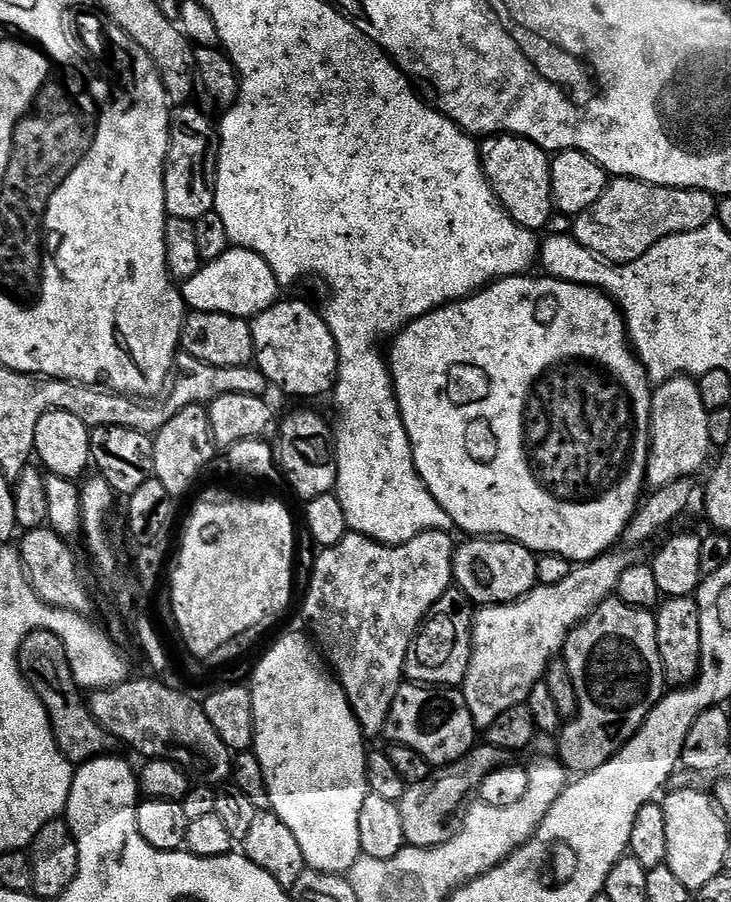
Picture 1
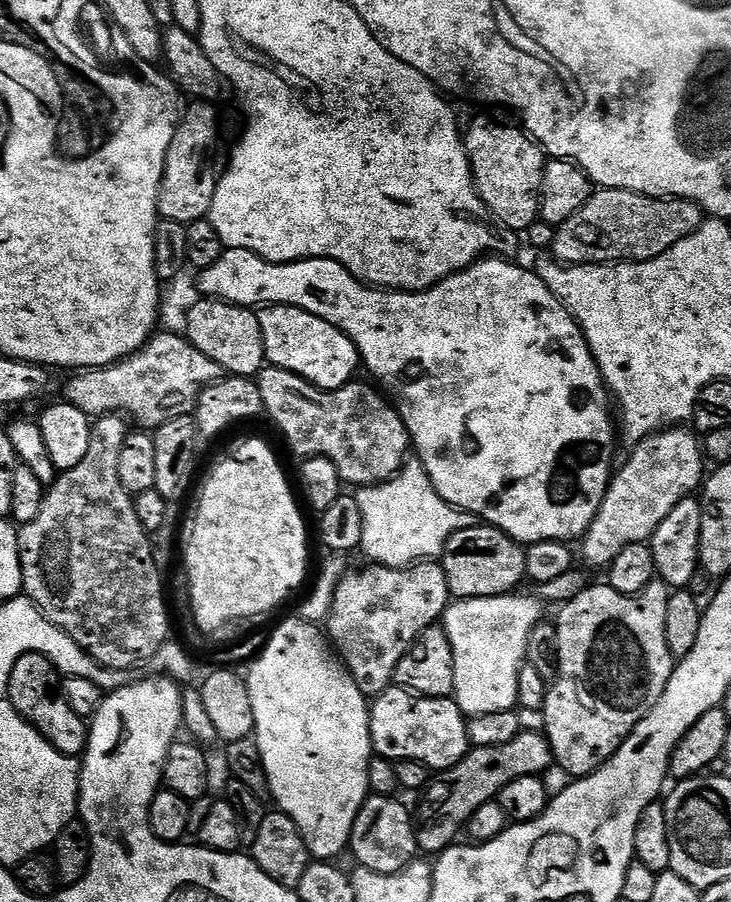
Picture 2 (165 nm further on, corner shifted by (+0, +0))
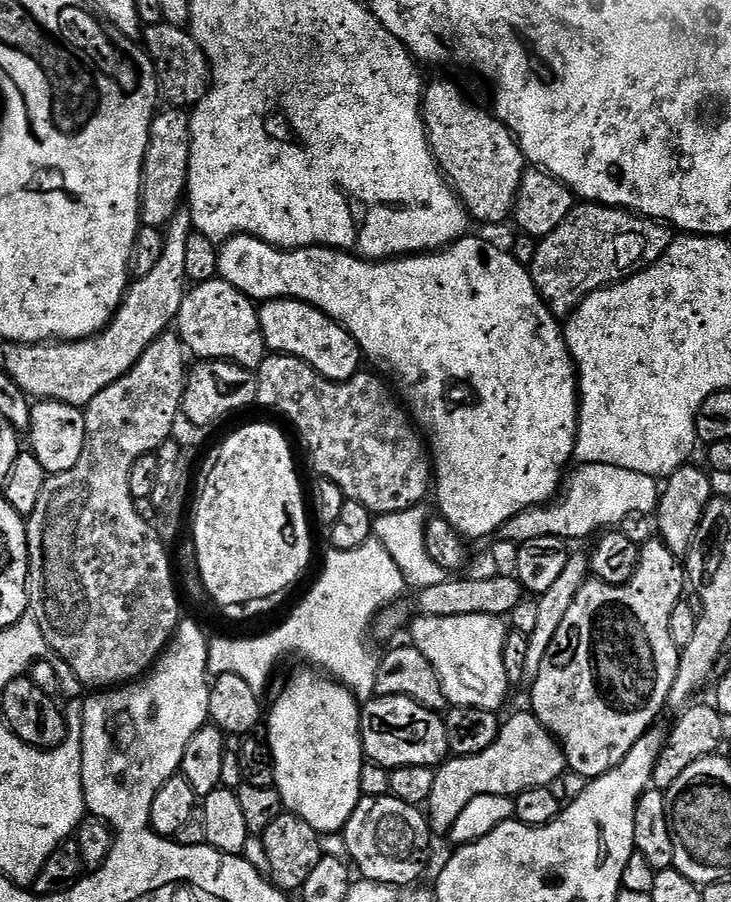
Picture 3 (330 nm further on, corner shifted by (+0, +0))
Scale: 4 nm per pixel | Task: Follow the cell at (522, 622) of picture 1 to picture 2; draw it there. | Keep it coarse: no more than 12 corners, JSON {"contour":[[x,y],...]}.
{"contour":[[535,595],[449,603],[465,717],[517,707]]}

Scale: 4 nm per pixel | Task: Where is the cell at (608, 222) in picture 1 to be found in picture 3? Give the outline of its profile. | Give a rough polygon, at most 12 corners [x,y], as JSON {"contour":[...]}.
{"contour":[[580,202],[537,243],[532,281],[567,318],[658,262],[659,220]]}

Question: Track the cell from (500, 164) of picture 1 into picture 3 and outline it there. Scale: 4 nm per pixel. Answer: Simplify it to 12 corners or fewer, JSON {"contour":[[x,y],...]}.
{"contour":[[444,80],[420,101],[428,144],[473,221],[513,215],[524,151]]}

